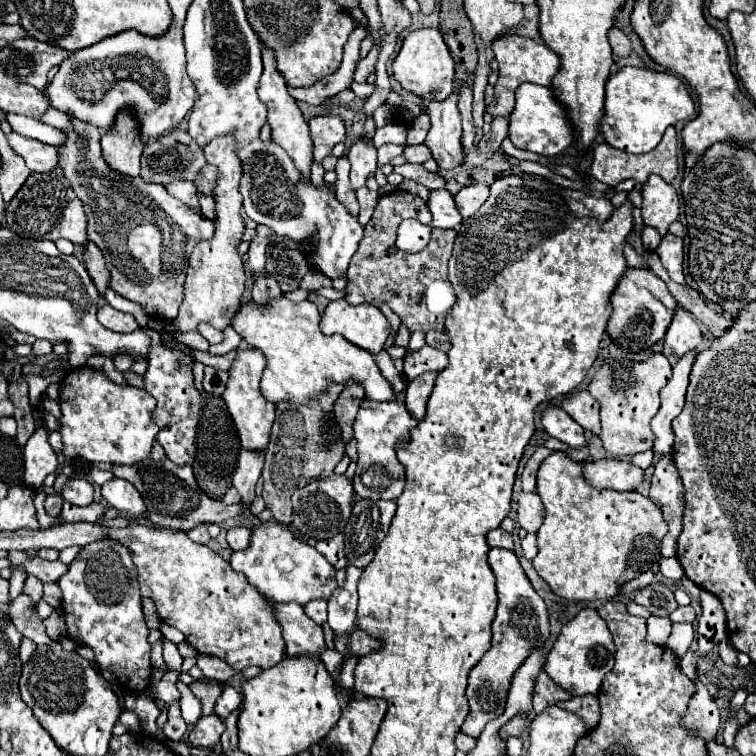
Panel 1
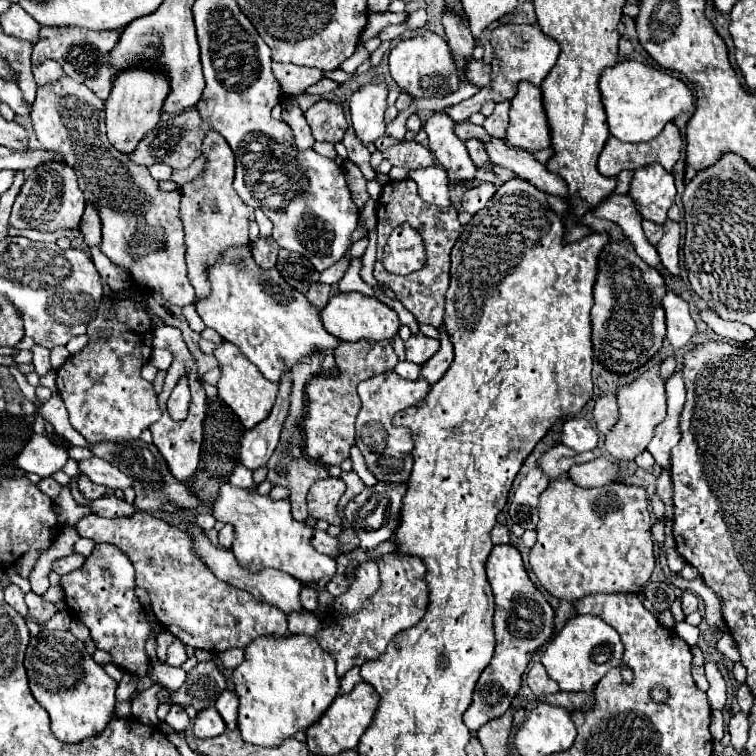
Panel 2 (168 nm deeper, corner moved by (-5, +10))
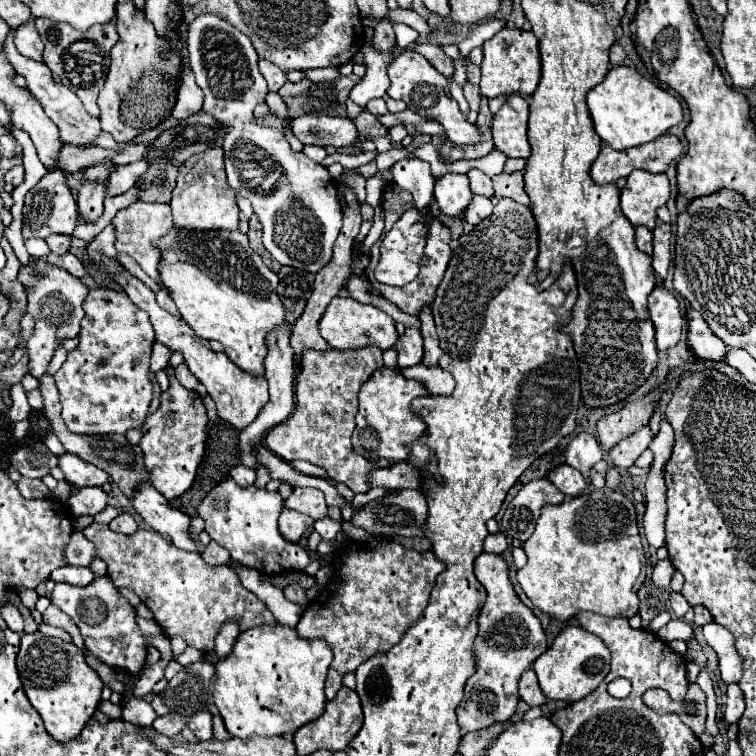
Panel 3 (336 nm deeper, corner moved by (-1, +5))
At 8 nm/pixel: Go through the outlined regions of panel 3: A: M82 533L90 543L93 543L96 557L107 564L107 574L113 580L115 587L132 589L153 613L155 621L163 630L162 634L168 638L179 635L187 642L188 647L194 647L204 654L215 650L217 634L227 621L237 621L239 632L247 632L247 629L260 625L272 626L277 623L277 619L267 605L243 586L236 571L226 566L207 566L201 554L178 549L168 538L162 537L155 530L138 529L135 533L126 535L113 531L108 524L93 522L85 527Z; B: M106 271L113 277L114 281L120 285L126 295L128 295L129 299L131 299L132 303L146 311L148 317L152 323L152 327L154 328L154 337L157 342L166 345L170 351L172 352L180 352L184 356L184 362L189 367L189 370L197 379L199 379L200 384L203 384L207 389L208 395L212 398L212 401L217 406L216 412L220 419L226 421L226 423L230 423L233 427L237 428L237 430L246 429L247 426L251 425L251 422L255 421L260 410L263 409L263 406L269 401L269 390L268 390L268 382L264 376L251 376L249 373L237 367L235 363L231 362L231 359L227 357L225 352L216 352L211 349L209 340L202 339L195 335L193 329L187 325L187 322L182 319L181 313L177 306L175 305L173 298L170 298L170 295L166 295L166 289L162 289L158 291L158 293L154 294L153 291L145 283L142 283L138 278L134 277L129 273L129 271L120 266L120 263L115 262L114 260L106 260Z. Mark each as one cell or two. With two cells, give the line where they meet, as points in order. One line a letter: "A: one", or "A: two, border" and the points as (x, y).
A: one
B: two, border (156, 294), (156, 302), (170, 314), (181, 319)

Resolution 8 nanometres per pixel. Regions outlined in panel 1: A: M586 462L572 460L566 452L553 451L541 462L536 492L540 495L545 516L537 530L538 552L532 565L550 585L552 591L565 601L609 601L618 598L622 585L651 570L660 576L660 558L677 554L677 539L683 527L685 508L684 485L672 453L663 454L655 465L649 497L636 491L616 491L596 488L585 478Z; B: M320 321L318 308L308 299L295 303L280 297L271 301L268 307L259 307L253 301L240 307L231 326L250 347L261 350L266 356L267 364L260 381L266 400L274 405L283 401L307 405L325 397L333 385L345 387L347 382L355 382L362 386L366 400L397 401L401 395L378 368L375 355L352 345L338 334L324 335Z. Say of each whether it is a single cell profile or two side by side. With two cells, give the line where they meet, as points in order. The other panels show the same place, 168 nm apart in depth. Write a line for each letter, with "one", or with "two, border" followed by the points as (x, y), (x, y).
A: two, border (648, 497), (661, 507), (667, 523), (667, 531), (660, 546), (663, 556)
B: one

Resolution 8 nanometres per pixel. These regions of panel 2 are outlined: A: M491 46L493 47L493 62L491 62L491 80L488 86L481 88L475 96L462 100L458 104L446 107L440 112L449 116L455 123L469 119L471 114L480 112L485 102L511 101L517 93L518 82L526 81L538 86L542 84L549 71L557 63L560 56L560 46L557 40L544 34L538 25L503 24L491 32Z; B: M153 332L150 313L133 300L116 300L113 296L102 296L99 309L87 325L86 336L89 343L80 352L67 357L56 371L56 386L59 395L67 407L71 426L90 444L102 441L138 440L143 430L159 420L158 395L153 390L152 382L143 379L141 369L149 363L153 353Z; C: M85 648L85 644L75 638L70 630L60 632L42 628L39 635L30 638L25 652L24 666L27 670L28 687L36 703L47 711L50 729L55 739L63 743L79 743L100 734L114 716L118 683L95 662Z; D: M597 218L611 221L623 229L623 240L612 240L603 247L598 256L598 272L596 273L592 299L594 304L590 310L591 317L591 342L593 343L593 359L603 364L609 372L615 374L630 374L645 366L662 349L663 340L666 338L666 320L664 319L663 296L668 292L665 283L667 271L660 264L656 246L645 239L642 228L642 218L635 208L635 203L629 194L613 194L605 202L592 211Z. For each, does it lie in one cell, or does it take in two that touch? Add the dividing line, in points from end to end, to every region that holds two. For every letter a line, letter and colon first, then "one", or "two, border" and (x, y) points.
A: one
B: one
C: one
D: two, border (625, 237), (629, 240), (634, 251), (644, 261), (665, 276)

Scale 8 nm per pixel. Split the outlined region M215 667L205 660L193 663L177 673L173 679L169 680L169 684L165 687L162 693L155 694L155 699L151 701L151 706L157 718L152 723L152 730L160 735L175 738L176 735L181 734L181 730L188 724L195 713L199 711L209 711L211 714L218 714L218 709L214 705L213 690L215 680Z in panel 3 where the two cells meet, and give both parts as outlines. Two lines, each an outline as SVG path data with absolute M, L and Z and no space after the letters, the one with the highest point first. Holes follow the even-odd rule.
M205 660L193 663L177 673L173 679L169 680L169 684L162 693L155 694L155 699L151 701L151 706L158 716L167 715L169 713L179 713L182 717L190 720L195 713L199 711L209 711L211 714L218 714L218 709L214 705L213 690L215 680L215 667Z
M169 713L167 715L157 716L151 728L160 735L175 738L176 735L181 734L181 730L186 724L188 724L186 717L182 717L179 713Z

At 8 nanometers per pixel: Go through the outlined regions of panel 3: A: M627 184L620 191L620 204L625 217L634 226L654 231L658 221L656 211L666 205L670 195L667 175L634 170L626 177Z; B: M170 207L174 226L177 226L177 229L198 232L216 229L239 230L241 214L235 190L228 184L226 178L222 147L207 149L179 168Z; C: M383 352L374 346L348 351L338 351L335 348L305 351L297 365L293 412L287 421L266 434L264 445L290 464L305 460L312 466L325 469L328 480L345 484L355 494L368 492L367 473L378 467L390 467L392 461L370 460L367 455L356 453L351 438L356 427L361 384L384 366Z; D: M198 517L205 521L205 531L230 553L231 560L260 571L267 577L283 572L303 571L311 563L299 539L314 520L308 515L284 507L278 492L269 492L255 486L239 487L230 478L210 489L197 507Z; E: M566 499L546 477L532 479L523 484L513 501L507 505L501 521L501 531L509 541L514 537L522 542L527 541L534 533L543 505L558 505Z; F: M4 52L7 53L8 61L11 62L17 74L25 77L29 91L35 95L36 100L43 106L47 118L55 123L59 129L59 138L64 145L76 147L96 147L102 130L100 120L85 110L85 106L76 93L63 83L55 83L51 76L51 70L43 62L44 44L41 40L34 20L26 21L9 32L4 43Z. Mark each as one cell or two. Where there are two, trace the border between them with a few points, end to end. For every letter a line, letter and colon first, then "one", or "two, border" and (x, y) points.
A: one
B: one
C: one
D: two, border (284, 507), (279, 513), (277, 528), (288, 540), (297, 542)
E: one
F: two, border (12, 32), (11, 38), (15, 48), (24, 56), (41, 62)

